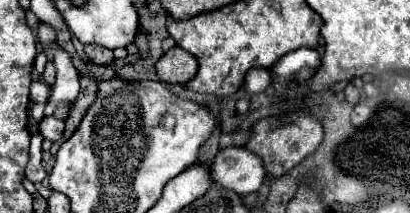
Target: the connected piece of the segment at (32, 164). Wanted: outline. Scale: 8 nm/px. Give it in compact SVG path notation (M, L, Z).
M35 131L31 137L31 157L29 157L29 163L25 169L27 179L35 185L39 185L47 177L47 173L41 165L41 143L43 143L43 135L39 131Z

